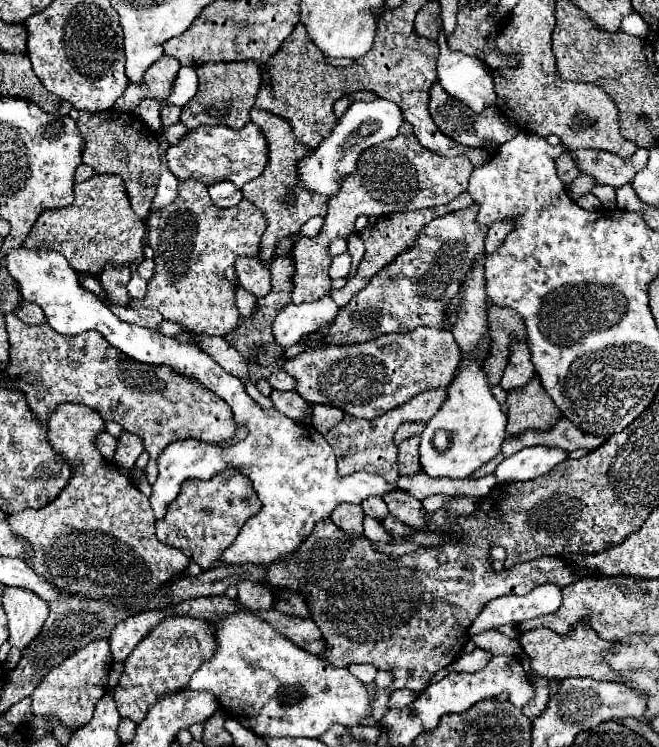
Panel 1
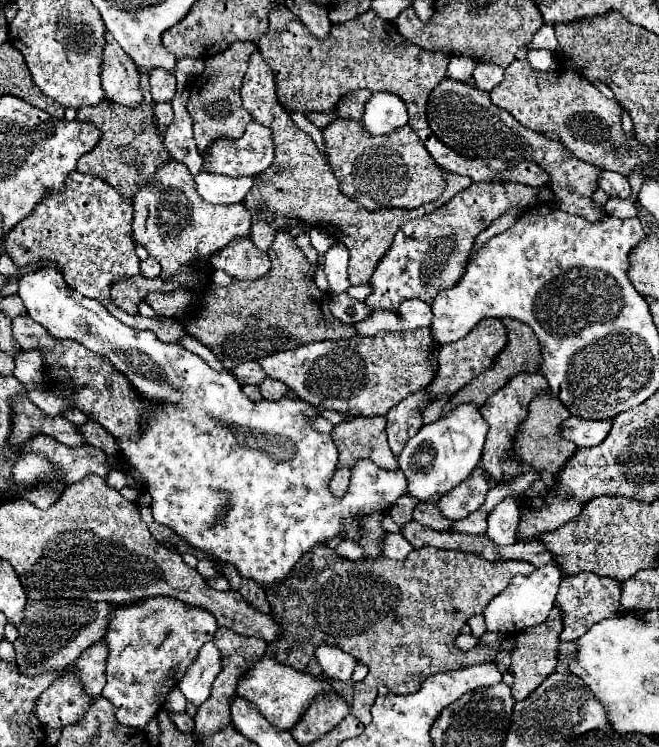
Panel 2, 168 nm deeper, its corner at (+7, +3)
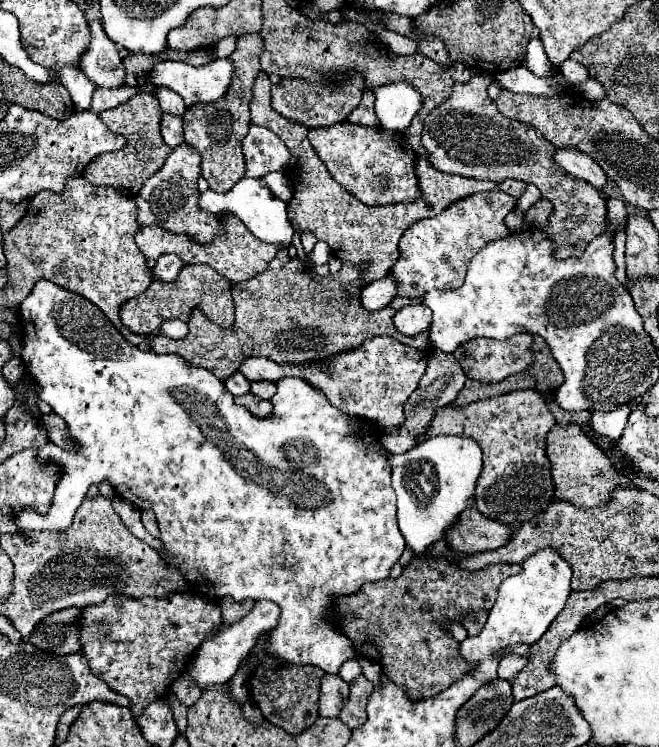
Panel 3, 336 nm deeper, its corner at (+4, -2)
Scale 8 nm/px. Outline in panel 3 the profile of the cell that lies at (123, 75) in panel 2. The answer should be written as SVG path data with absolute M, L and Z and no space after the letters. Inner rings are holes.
M98 21L90 23L90 47L80 59L80 69L96 87L118 89L124 87L126 69L116 51L116 45L106 37Z

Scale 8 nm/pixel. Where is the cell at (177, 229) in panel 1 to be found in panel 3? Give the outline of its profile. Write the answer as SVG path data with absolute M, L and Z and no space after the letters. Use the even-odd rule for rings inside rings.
M180 145L176 147L160 171L156 171L146 185L136 195L138 205L138 225L160 225L162 229L168 229L176 235L192 237L196 243L210 243L216 237L220 237L222 231L222 219L214 213L200 211L200 191L196 185L196 179L200 175L200 155L188 147Z

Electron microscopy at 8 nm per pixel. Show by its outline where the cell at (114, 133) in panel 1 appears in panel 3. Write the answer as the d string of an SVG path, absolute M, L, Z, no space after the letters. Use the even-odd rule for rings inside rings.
M136 93L126 103L120 103L118 107L100 113L100 119L106 123L106 127L112 133L126 137L126 147L120 149L120 151L114 151L114 153L98 155L84 169L84 179L88 183L94 183L94 185L114 187L114 189L118 189L120 193L124 193L128 197L136 197L138 191L142 189L144 181L164 165L168 153L172 151L162 141L160 115L162 115L162 111L158 107L158 99L154 95L148 95L148 93Z

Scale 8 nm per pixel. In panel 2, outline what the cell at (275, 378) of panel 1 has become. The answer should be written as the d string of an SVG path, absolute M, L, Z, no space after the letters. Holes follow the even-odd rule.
M245 362L245 364L239 364L237 368L231 370L233 376L237 378L239 384L261 384L261 380L265 380L265 372L261 370L261 366L257 362Z

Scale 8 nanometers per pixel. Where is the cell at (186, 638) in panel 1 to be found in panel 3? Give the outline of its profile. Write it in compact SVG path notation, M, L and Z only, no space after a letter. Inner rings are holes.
M174 593L168 597L108 597L102 605L84 607L84 615L80 619L80 641L82 641L82 653L88 657L90 671L106 681L106 685L130 699L130 711L134 717L140 717L140 713L156 699L166 699L170 685L186 673L186 667L192 659L192 655L198 651L202 641L208 637L208 633L216 631L222 623L220 605L208 597L192 595L192 593Z

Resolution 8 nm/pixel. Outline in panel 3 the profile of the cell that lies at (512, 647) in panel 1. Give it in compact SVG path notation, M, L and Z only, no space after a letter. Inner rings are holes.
M476 611L476 613L470 613L468 617L464 617L462 625L466 627L468 635L478 635L480 629L484 627L484 623L486 623L486 617L488 617L486 611Z

